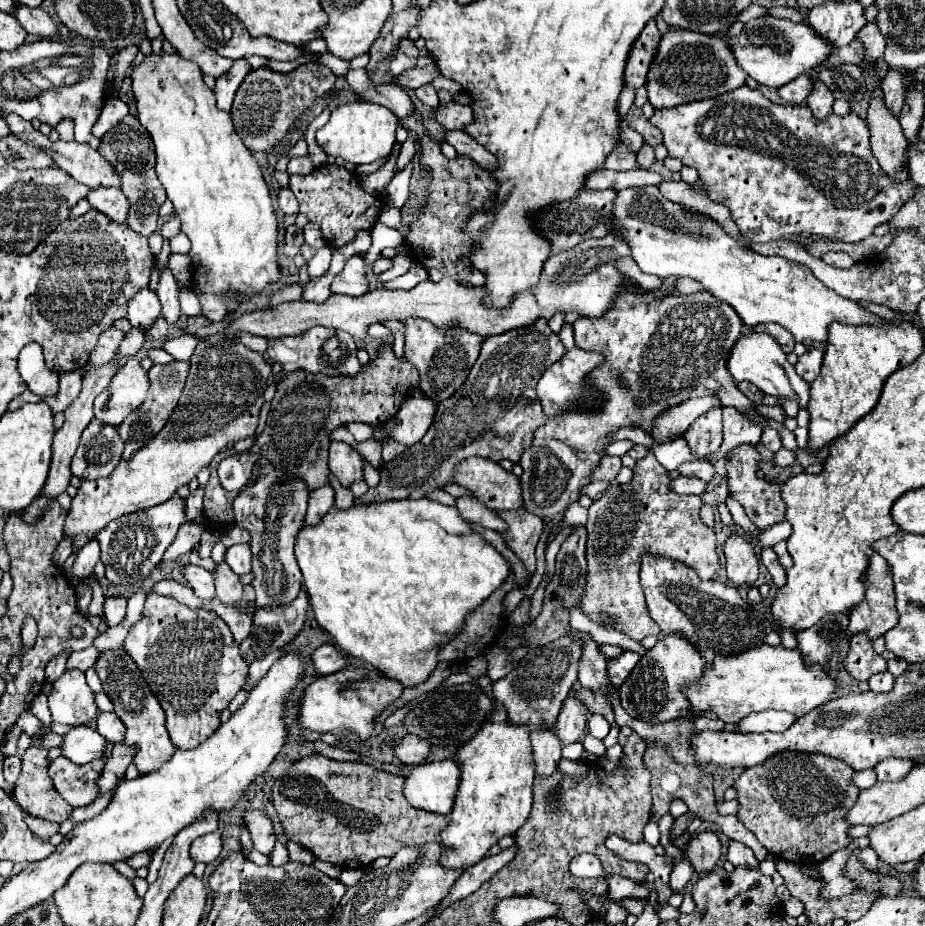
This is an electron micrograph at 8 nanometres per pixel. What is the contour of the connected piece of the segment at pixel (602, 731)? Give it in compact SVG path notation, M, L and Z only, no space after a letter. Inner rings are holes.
M591 716L589 718L589 722L587 722L587 730L589 730L589 734L591 736L595 736L595 738L599 738L599 740L603 740L607 734L609 734L609 724L607 724L607 720L605 718L601 718L601 716Z

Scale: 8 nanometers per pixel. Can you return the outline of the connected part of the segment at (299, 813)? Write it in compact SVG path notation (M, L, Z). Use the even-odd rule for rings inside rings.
M377 770L373 776L337 776L331 774L329 780L317 780L313 776L279 776L273 784L273 804L281 818L283 830L289 840L305 846L315 854L315 858L335 864L339 868L365 868L379 856L393 856L405 846L419 848L425 842L437 842L441 830L449 824L449 816L425 814L423 810L413 810L403 798L403 778Z

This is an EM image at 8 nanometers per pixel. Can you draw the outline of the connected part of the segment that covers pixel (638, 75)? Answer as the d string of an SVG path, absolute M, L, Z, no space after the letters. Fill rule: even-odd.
M651 20L641 32L641 38L637 38L637 42L633 44L633 52L629 54L629 62L625 68L625 86L639 88L645 84L647 72L657 54L659 42L661 42L661 34L657 30L655 20Z

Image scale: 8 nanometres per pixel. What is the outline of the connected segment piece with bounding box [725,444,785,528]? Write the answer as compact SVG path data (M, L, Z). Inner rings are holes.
M741 444L727 452L727 476L729 476L729 490L731 496L745 508L745 514L751 518L751 522L759 528L771 528L777 522L785 520L785 502L781 498L779 484L769 484L767 480L761 480L757 476L761 456L753 448L753 444Z

